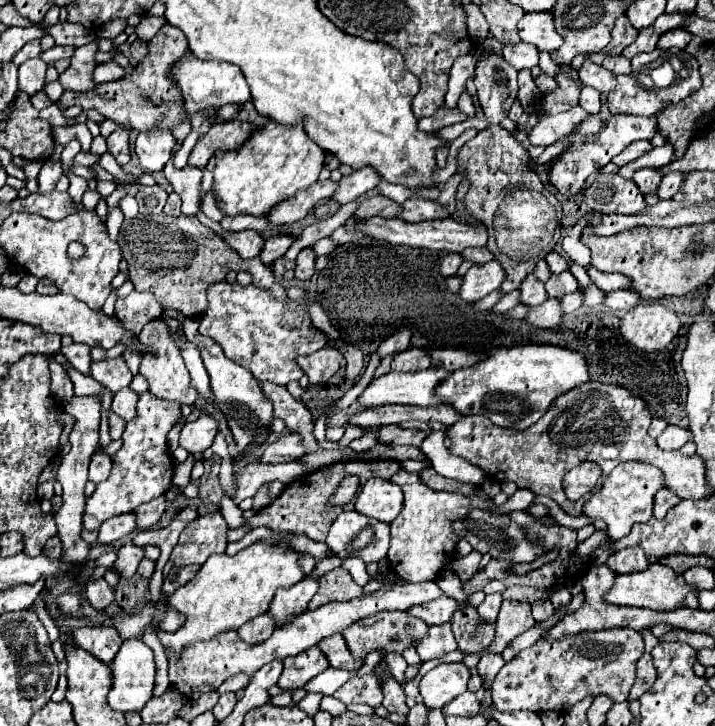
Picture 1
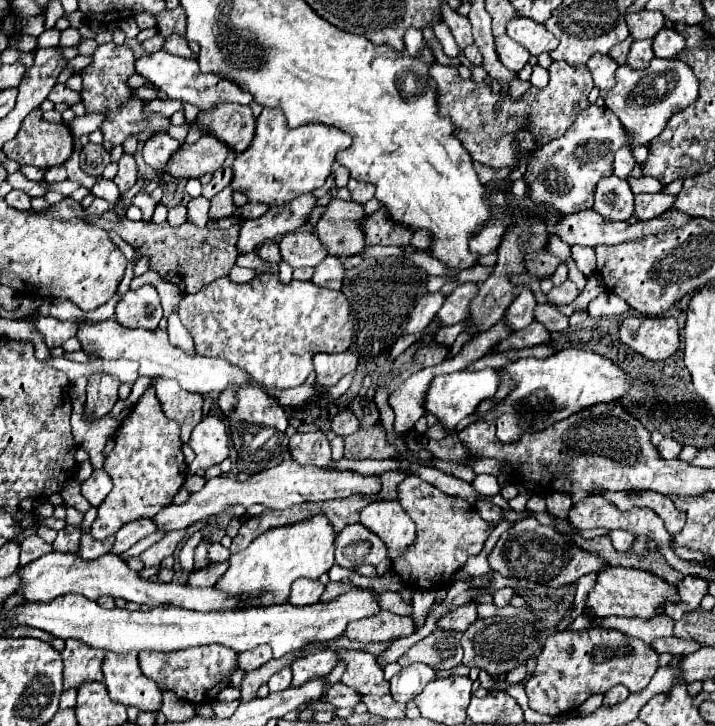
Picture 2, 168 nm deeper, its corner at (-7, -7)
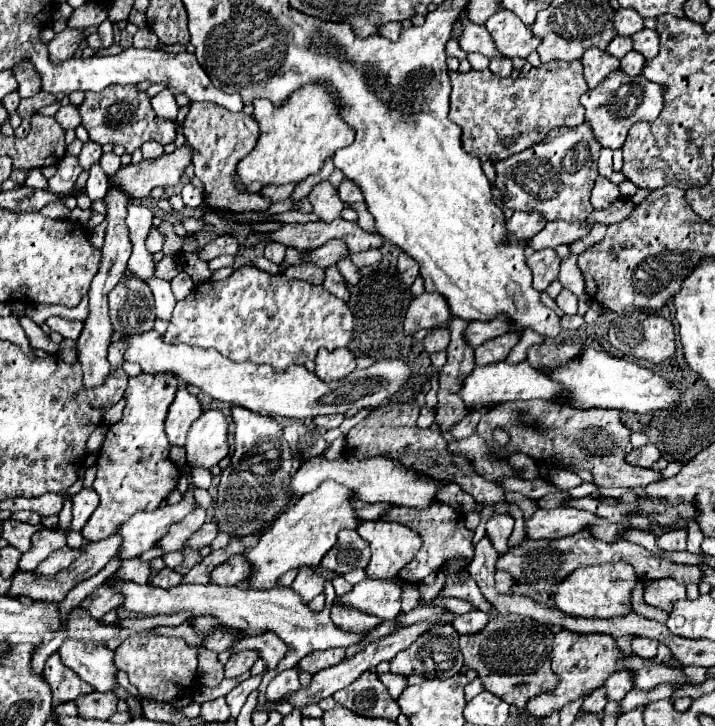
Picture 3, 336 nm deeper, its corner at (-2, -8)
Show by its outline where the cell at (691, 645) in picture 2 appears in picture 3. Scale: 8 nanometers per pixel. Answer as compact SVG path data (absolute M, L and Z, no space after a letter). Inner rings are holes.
M634 638L632 640L632 652L638 656L646 656L646 658L654 658L656 656L656 648L660 642L656 640L648 640L648 638Z

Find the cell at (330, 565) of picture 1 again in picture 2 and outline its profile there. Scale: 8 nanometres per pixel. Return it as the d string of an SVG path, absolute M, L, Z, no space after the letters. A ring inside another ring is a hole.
M397 592L377 593L381 609L390 611L399 616L411 616L413 613L412 602L406 602Z

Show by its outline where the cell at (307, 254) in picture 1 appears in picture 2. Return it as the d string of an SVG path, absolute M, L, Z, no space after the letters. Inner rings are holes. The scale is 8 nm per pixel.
M325 257L325 261L315 269L315 275L313 275L313 283L319 285L319 287L327 287L327 289L335 289L339 291L341 285L343 285L343 277L345 277L345 269L343 269L343 263L341 259L337 257Z

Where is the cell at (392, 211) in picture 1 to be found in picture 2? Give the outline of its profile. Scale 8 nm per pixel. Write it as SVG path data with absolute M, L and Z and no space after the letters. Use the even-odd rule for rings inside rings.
M331 197L315 225L321 243L325 243L333 257L353 257L363 251L361 231L357 231L357 219L363 219L363 207L353 201Z

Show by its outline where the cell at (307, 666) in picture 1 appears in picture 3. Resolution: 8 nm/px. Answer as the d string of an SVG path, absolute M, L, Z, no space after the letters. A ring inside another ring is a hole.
M344 648L320 650L320 652L312 652L312 654L304 656L304 660L300 660L300 664L296 668L302 672L308 672L308 674L314 674L314 672L320 672L328 666L342 662L342 660L344 660Z

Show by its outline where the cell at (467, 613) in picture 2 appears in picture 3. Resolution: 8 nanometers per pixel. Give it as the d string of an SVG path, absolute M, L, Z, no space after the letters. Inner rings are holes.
M476 610L476 612L470 612L470 614L456 616L454 622L452 622L452 626L456 628L458 634L472 634L472 632L480 632L486 626L488 620L490 620L488 614Z

